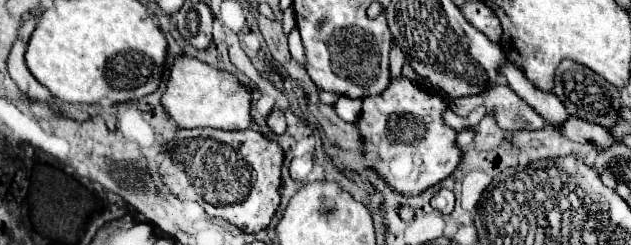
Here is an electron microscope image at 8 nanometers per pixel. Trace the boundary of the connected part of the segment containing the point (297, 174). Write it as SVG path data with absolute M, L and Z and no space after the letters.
M304 155L300 159L294 159L290 165L290 177L298 183L308 183L310 171L312 171L312 155Z

